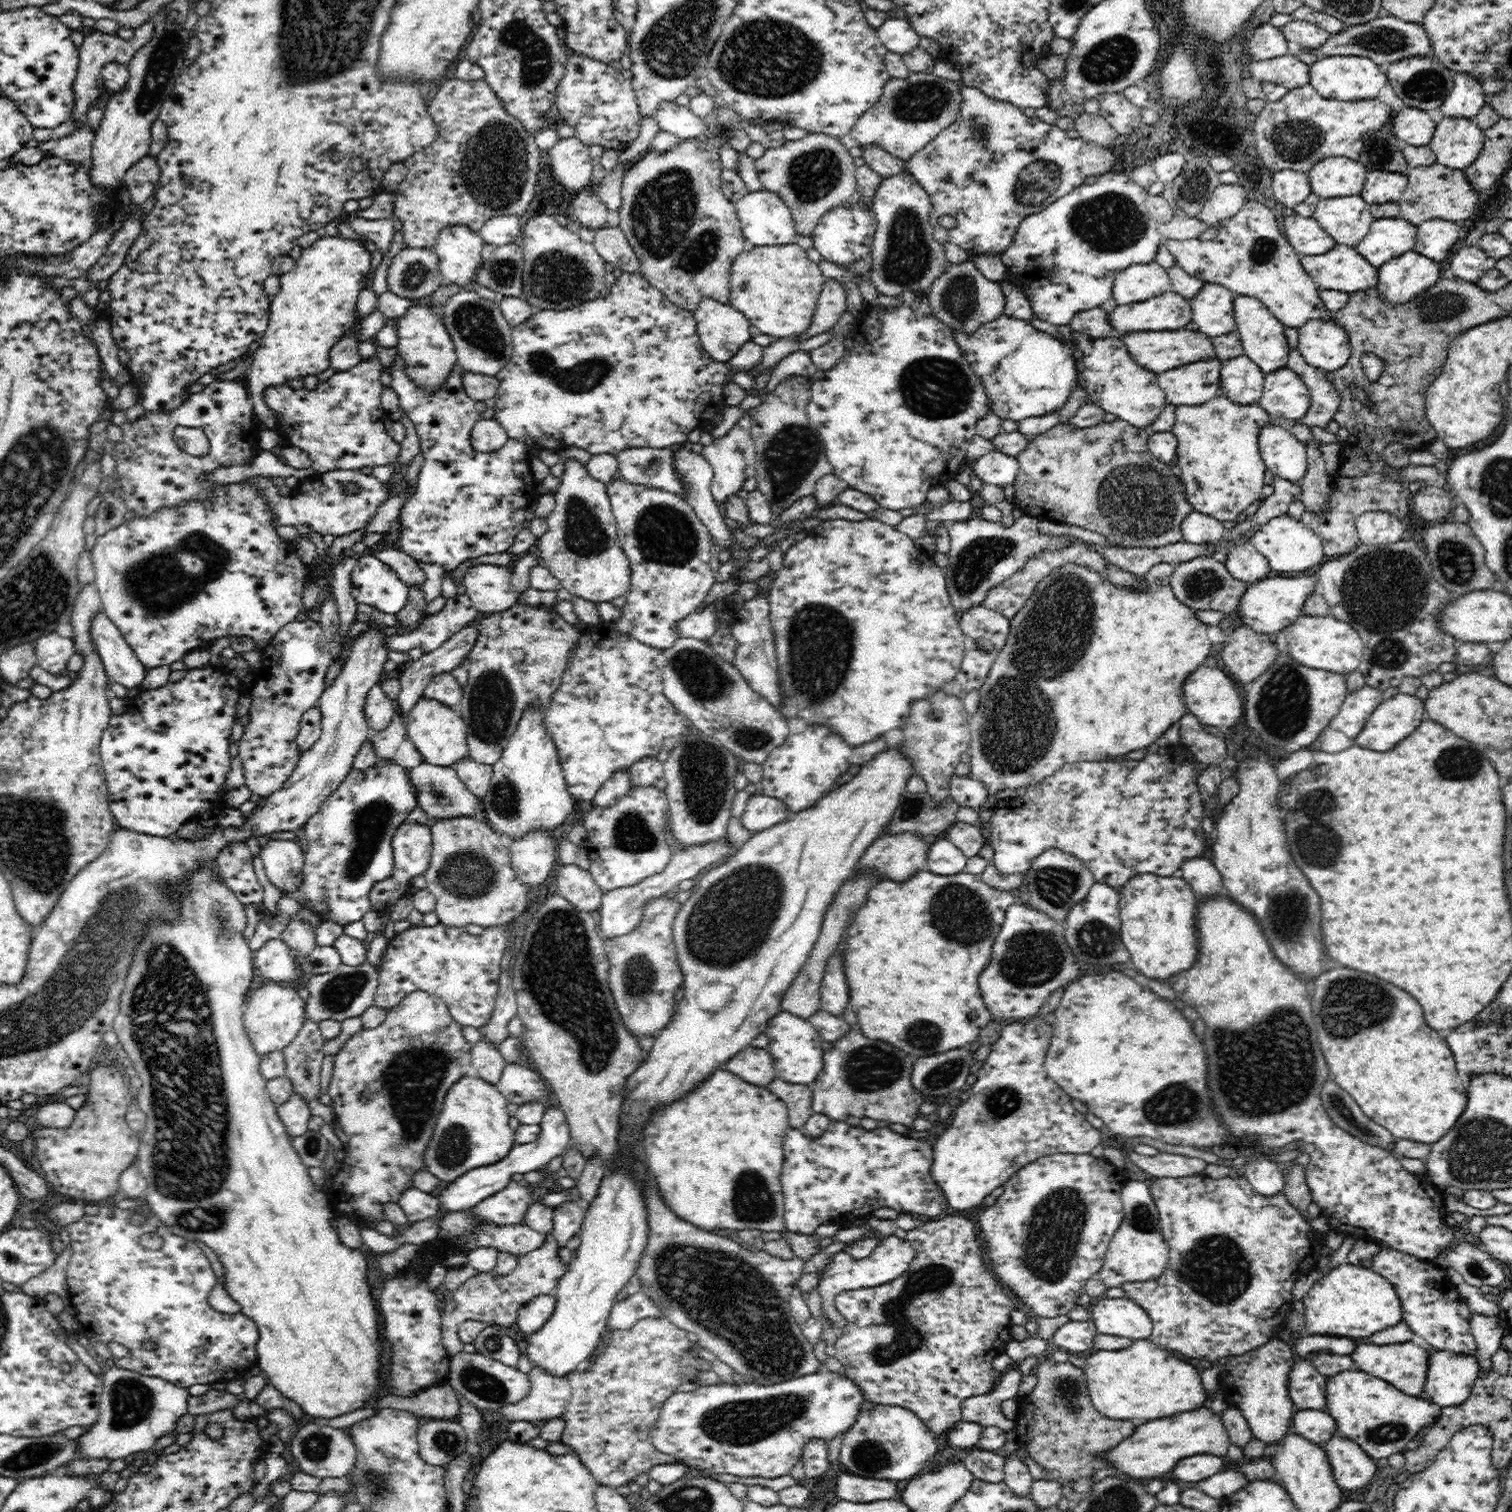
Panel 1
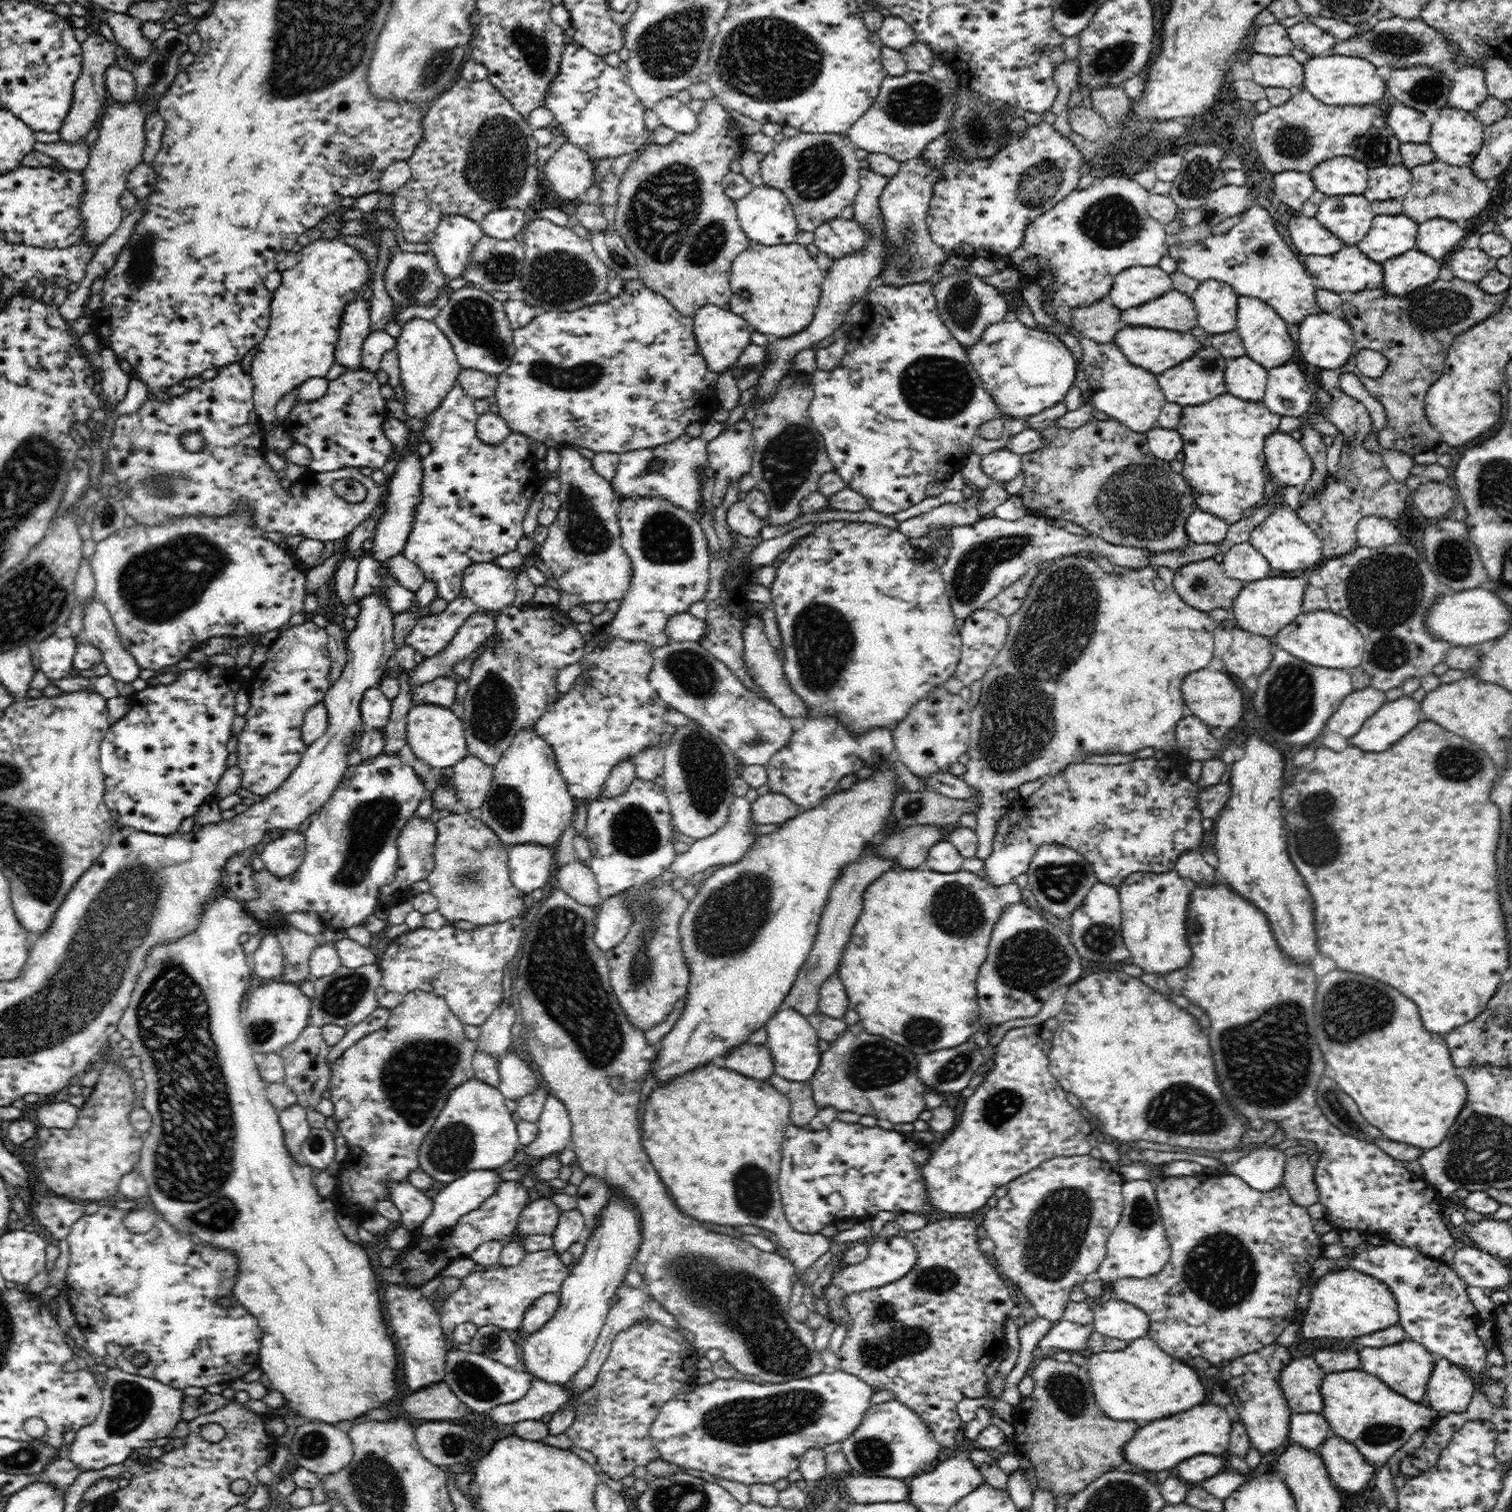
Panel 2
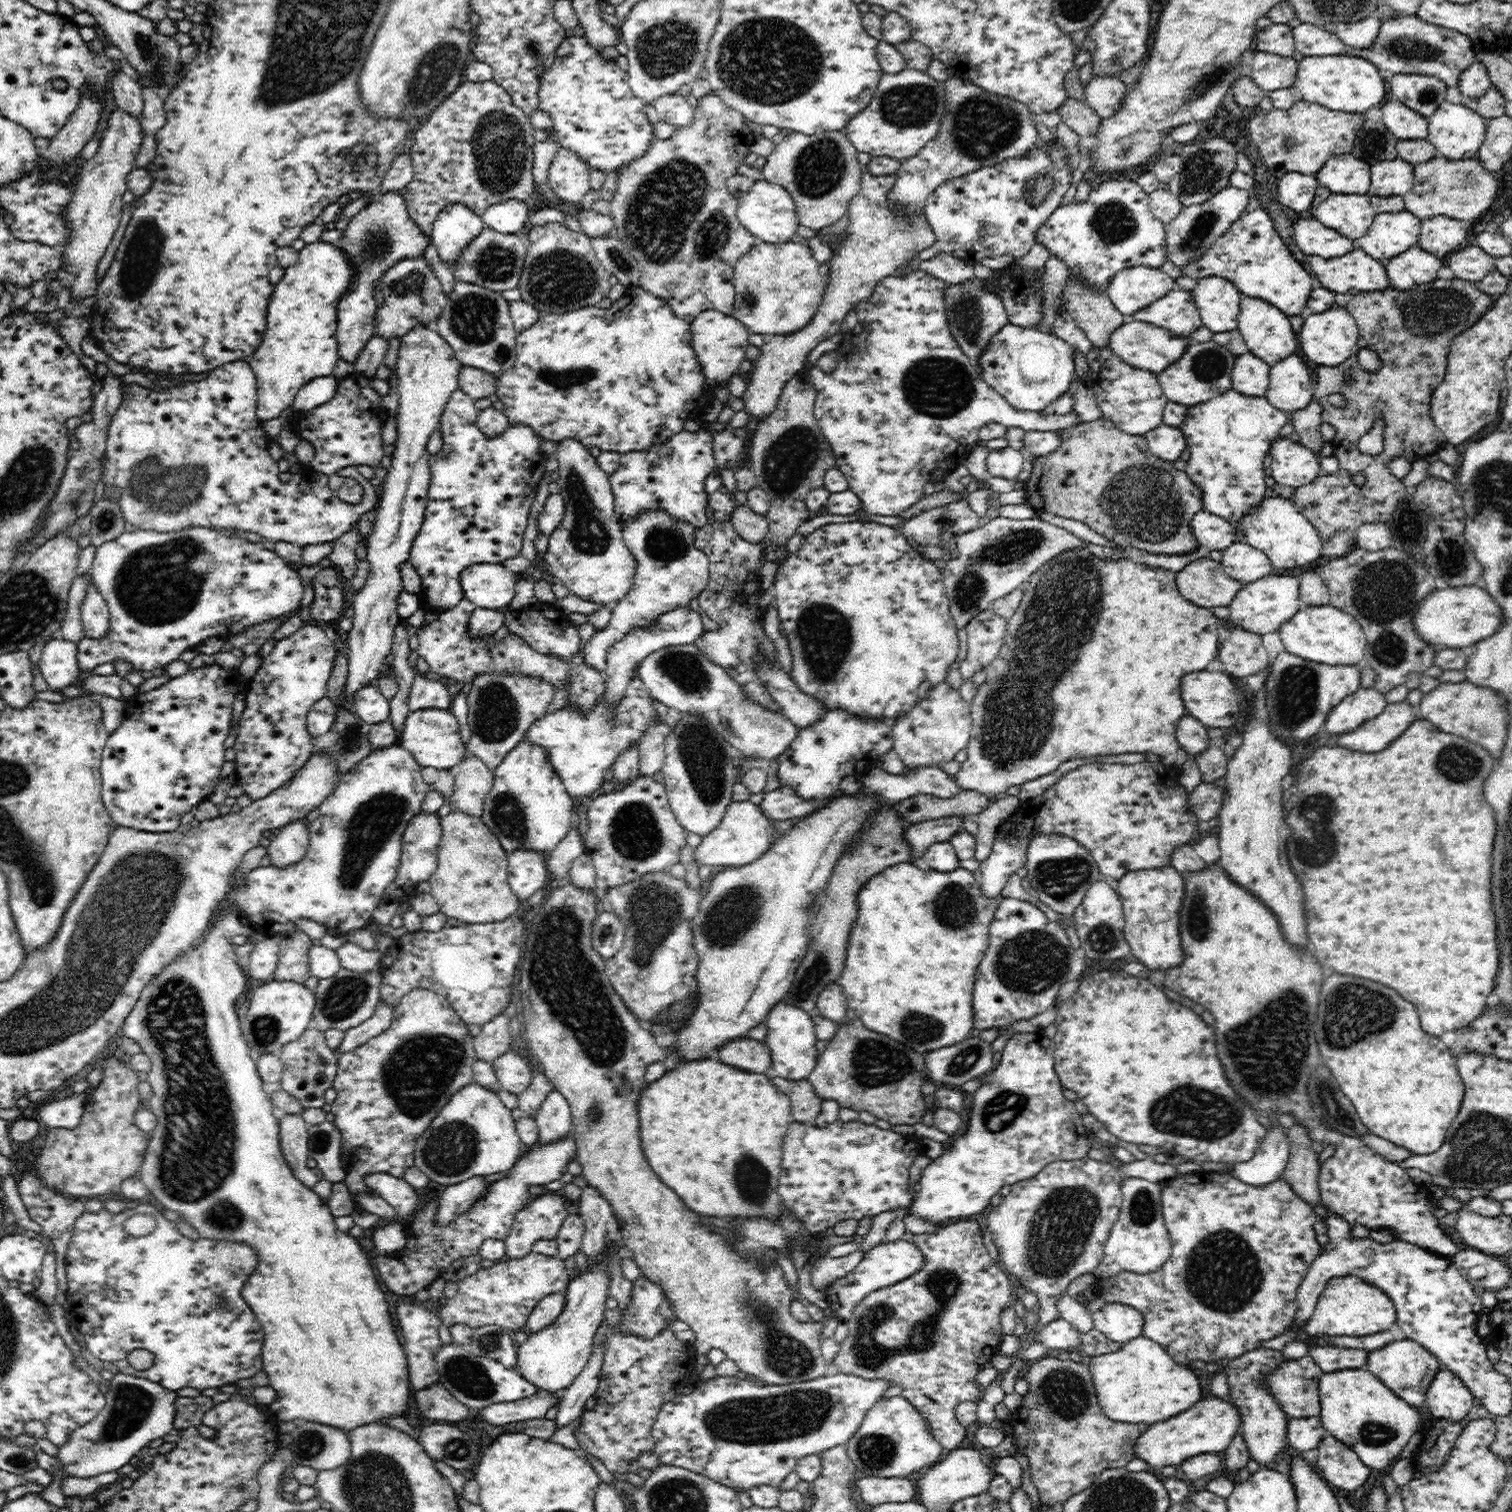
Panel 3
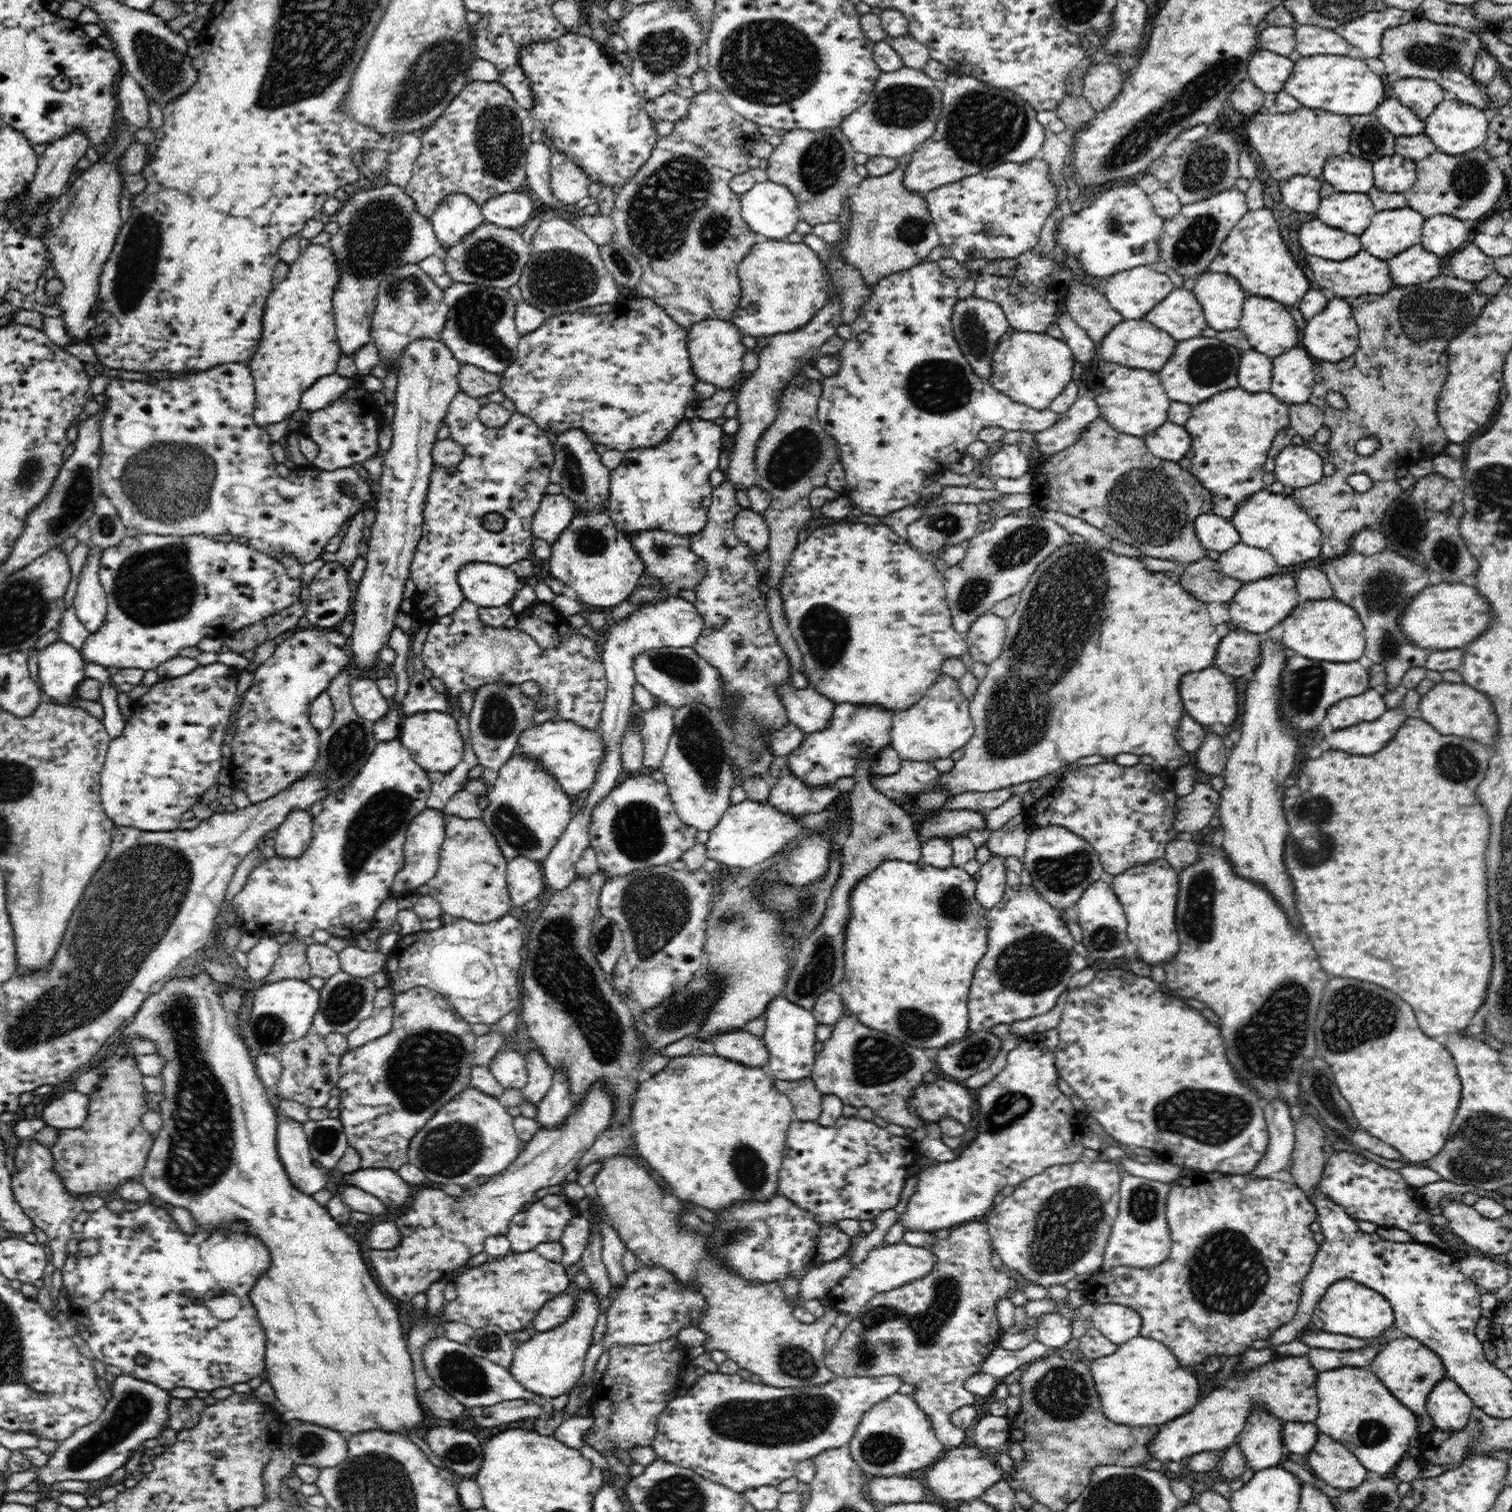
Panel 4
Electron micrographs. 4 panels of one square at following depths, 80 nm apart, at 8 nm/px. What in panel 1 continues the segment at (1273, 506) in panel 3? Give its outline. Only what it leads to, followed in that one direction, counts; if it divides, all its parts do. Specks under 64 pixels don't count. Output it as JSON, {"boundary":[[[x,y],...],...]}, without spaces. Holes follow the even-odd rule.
{"boundary":[[[1287,512],[1270,519],[1251,537],[1249,544],[1269,560],[1269,567],[1276,572],[1304,572],[1326,561],[1321,536],[1312,532],[1312,529],[1304,526],[1301,520],[1295,520]]]}

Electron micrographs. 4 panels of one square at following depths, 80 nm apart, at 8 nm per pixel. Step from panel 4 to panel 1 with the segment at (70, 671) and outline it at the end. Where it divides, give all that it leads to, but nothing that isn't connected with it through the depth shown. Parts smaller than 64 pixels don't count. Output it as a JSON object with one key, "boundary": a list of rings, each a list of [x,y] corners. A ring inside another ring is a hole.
{"boundary":[[[56,631],[35,640],[34,650],[37,664],[54,675],[62,674],[66,670],[68,660],[76,653],[72,638],[62,637]]]}

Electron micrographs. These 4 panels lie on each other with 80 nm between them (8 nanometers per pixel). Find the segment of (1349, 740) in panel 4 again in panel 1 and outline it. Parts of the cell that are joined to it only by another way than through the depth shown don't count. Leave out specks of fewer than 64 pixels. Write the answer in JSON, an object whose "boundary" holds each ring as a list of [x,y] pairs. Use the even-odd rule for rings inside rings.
{"boundary":[[[1396,693],[1385,699],[1368,717],[1366,728],[1358,736],[1358,744],[1362,748],[1372,748],[1376,752],[1386,752],[1394,748],[1402,738],[1425,720],[1426,712],[1423,701],[1416,695]]]}

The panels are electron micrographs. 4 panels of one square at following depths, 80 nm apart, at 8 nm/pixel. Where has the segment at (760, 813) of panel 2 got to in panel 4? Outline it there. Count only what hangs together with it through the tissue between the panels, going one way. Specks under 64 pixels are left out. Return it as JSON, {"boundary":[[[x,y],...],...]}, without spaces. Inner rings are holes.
{"boundary":[[[780,766],[779,773],[778,781],[771,785],[767,800],[770,806],[785,814],[804,816],[820,813],[840,794],[838,789],[829,786],[809,788],[789,770],[789,766]]]}

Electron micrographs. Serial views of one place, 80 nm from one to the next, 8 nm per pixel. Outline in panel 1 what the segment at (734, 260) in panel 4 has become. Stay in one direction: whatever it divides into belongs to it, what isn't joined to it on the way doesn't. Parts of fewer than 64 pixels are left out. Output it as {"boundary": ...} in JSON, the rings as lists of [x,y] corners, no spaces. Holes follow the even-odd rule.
{"boundary":[[[704,137],[695,139],[680,139],[671,149],[666,152],[658,152],[647,150],[638,160],[633,162],[624,173],[621,184],[621,205],[617,210],[619,214],[619,227],[625,234],[629,245],[633,247],[633,251],[640,262],[639,272],[646,281],[652,284],[652,287],[660,290],[670,302],[676,307],[684,310],[695,311],[698,309],[703,299],[714,299],[720,304],[730,304],[731,296],[730,272],[732,261],[744,250],[744,242],[746,239],[742,235],[741,222],[739,221],[735,203],[730,201],[720,187],[720,174],[724,169],[723,162],[720,158],[720,141],[716,137]]]}

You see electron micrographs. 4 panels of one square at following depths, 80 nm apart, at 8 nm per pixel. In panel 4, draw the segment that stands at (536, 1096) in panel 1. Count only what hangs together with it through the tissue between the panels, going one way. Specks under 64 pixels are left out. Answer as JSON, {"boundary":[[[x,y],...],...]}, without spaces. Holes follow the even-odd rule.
{"boundary":[[[502,1050],[490,1061],[489,1069],[504,1088],[521,1089],[528,1078],[527,1061],[514,1050]]]}

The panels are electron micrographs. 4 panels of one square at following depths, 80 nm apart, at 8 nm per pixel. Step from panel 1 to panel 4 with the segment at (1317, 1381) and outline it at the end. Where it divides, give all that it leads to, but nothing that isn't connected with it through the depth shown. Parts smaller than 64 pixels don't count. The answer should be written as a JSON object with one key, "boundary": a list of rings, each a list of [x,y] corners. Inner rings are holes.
{"boundary":[[[1306,1357],[1279,1358],[1276,1363],[1268,1362],[1247,1373],[1231,1374],[1222,1386],[1214,1387],[1206,1398],[1202,1398],[1194,1410],[1160,1426],[1160,1434],[1154,1438],[1154,1444],[1148,1451],[1162,1464],[1168,1461],[1185,1462],[1192,1455],[1206,1451],[1222,1453],[1237,1442],[1239,1432],[1244,1430],[1244,1424],[1254,1406],[1265,1408],[1272,1416],[1284,1422],[1314,1421],[1319,1415],[1315,1394],[1318,1374]]]}

